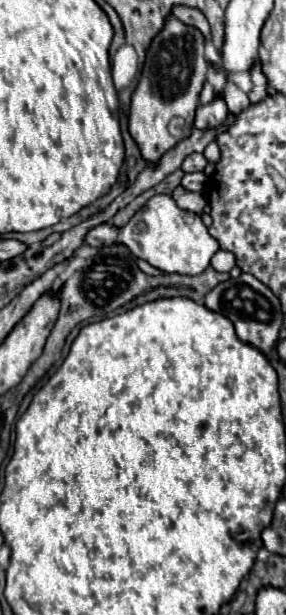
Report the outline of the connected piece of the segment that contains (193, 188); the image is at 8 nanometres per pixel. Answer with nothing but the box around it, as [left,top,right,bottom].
[181,172,205,192]

